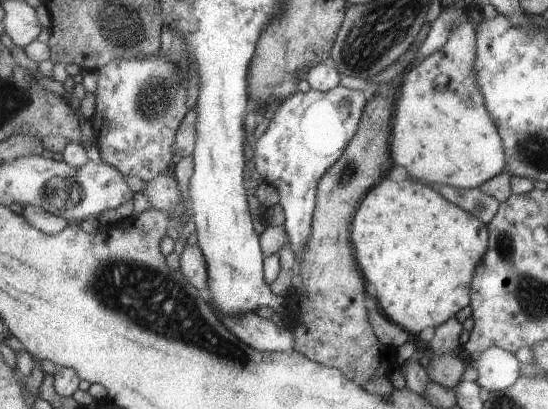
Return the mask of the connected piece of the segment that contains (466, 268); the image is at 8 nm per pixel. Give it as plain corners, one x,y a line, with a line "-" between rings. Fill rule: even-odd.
387,176
382,179
376,186
373,186
368,193
365,194
364,200
361,202
360,208
353,220
353,241
357,250
358,266
362,269
362,274
365,276
367,286
371,288
372,301
379,306
380,310
396,324
405,328
411,336
418,336
424,328
436,328
443,322
455,316
455,314
468,306
472,301
472,282
475,277
476,270
480,266
485,254
489,250
489,227
484,224
479,218
473,214
462,210
459,206
452,204
446,200
439,192
426,182
408,178
401,182
394,182

